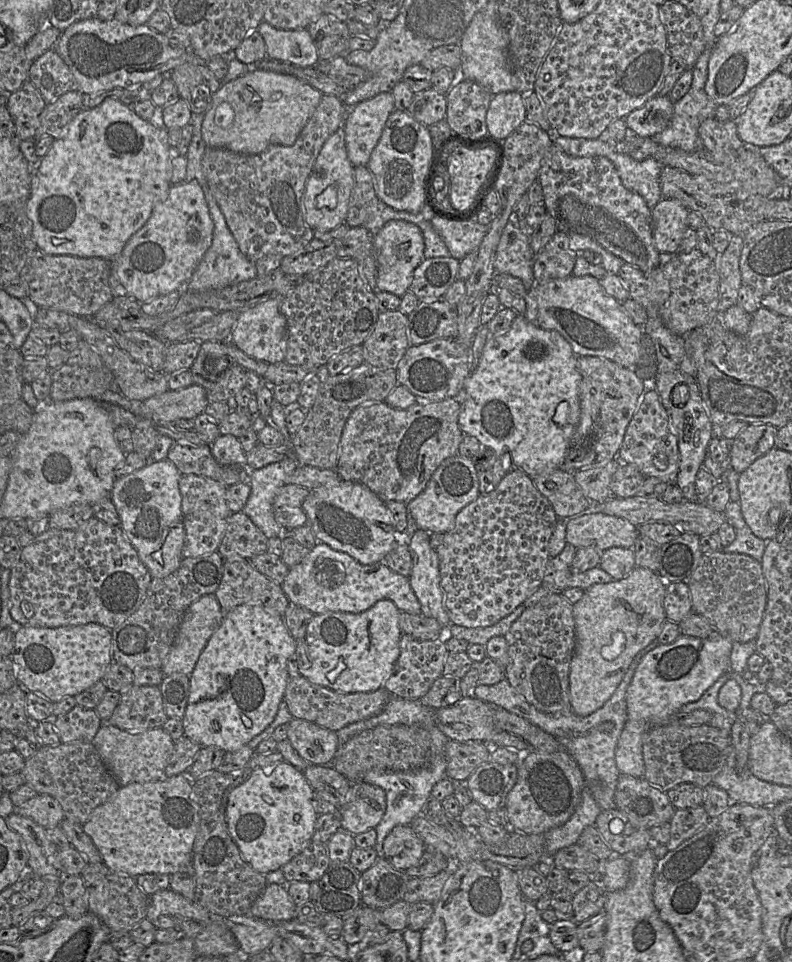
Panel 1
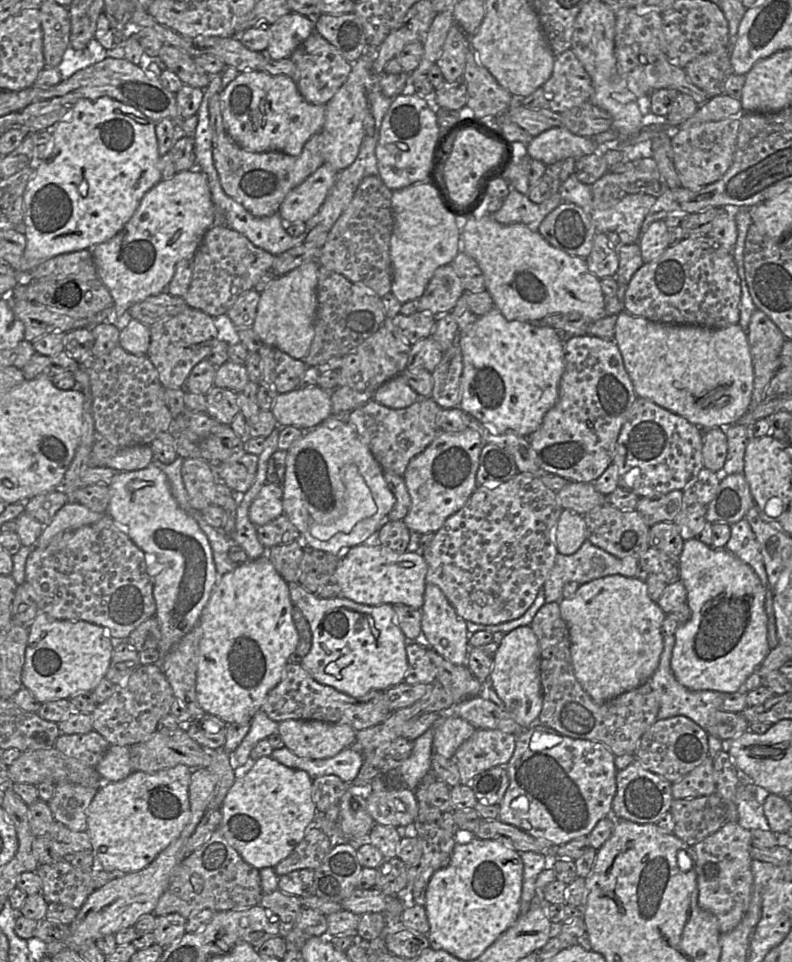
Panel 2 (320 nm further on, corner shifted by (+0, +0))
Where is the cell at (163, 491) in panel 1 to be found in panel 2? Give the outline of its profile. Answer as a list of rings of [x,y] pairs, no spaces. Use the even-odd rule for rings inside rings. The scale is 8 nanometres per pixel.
[[[149,464],[146,468],[141,469],[141,470],[117,472],[117,474],[112,478],[111,483],[109,484],[109,491],[110,491],[110,501],[109,501],[109,504],[108,504],[106,514],[109,514],[112,517],[112,519],[116,522],[116,524],[119,525],[121,527],[121,529],[130,537],[130,539],[139,548],[141,548],[144,551],[145,557],[146,557],[147,572],[150,575],[150,577],[152,577],[152,580],[153,580],[153,583],[154,583],[153,596],[156,600],[156,614],[155,615],[159,620],[160,628],[161,628],[161,640],[160,640],[160,643],[159,643],[158,648],[157,648],[158,651],[160,652],[160,666],[161,666],[161,658],[163,658],[177,642],[179,642],[187,633],[189,633],[200,622],[200,618],[202,616],[203,610],[204,610],[206,604],[208,603],[208,601],[210,599],[210,596],[211,596],[216,584],[217,584],[219,574],[217,572],[216,565],[215,565],[215,562],[214,562],[213,551],[212,551],[212,548],[211,548],[211,544],[210,544],[210,541],[209,541],[208,537],[202,531],[202,529],[200,528],[197,521],[179,506],[179,504],[177,503],[177,501],[175,500],[175,498],[173,497],[173,495],[171,493],[170,483],[169,483],[169,480],[168,480],[166,474],[162,470],[160,470],[158,467],[156,467],[152,464]]]

